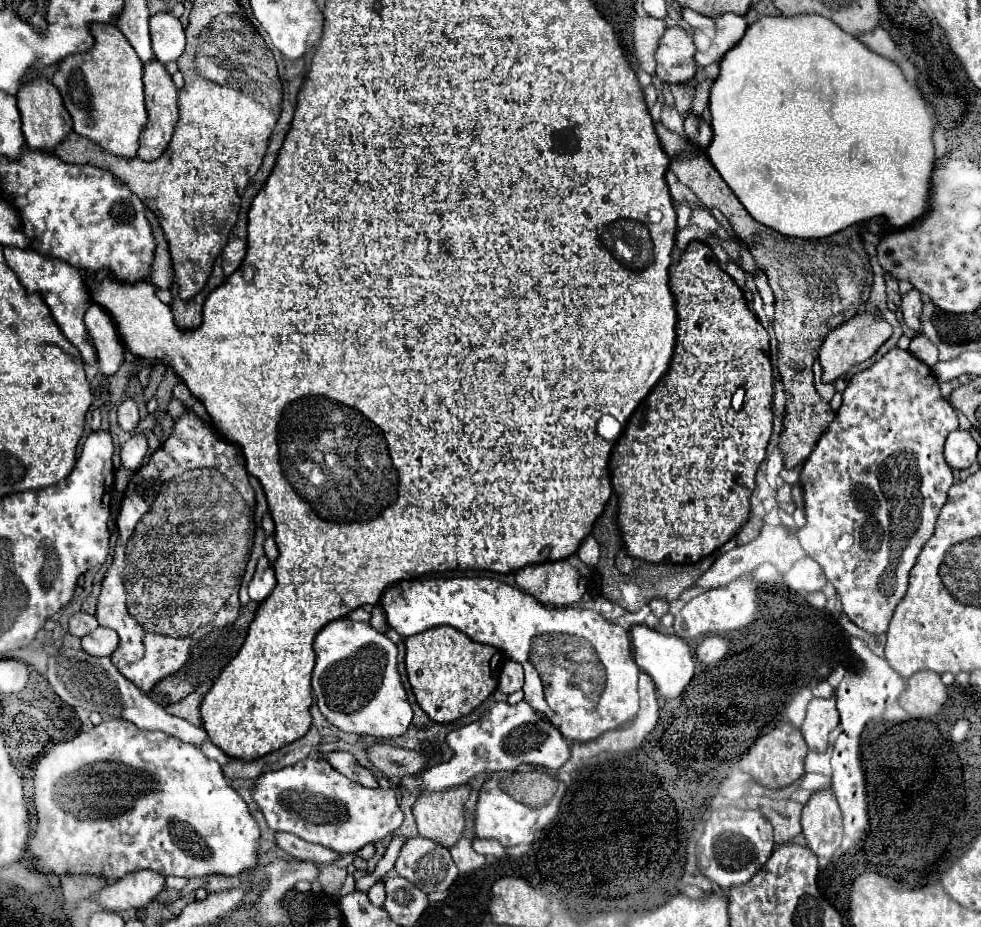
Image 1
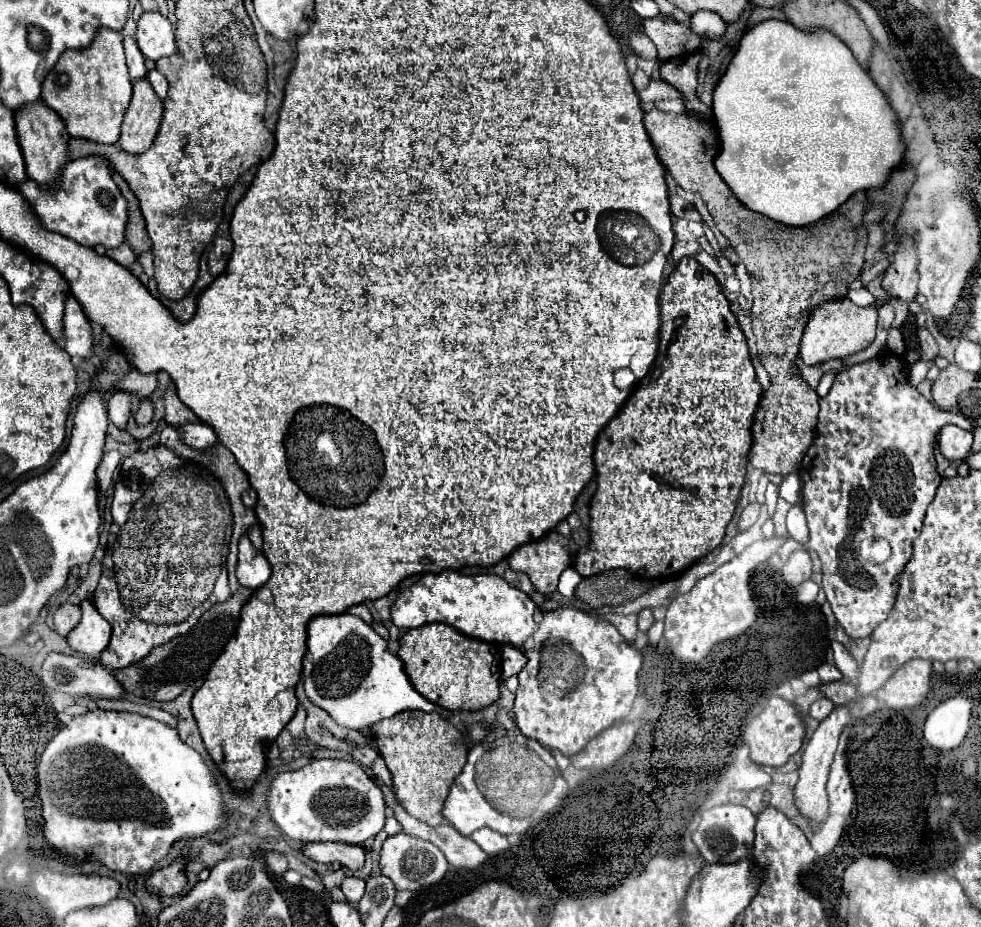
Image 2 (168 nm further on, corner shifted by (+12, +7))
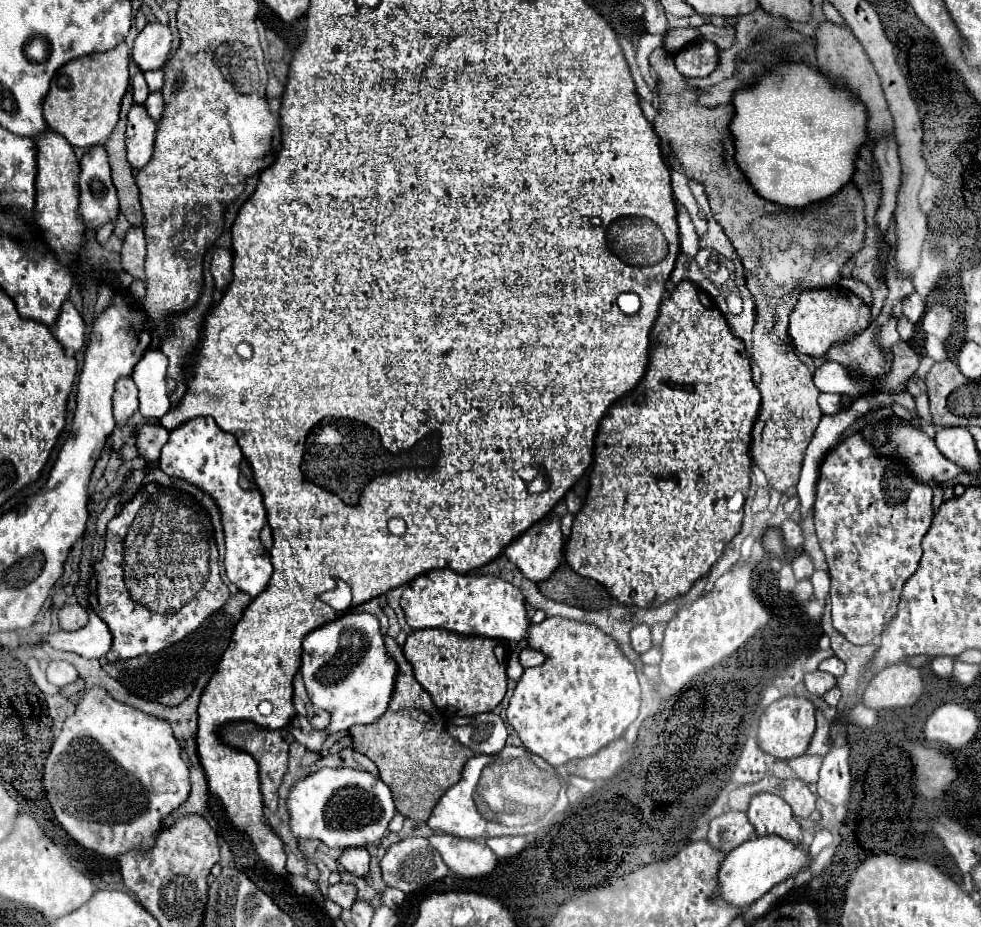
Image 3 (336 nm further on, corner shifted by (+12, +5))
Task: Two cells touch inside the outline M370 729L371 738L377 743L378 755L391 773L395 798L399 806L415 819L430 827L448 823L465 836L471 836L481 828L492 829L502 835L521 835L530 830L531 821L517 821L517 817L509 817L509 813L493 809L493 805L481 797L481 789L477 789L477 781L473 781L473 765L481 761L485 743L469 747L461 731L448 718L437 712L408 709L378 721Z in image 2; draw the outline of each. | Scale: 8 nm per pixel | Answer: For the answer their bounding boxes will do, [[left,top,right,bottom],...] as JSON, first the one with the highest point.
[[370,709,469,827],[441,743,531,836]]

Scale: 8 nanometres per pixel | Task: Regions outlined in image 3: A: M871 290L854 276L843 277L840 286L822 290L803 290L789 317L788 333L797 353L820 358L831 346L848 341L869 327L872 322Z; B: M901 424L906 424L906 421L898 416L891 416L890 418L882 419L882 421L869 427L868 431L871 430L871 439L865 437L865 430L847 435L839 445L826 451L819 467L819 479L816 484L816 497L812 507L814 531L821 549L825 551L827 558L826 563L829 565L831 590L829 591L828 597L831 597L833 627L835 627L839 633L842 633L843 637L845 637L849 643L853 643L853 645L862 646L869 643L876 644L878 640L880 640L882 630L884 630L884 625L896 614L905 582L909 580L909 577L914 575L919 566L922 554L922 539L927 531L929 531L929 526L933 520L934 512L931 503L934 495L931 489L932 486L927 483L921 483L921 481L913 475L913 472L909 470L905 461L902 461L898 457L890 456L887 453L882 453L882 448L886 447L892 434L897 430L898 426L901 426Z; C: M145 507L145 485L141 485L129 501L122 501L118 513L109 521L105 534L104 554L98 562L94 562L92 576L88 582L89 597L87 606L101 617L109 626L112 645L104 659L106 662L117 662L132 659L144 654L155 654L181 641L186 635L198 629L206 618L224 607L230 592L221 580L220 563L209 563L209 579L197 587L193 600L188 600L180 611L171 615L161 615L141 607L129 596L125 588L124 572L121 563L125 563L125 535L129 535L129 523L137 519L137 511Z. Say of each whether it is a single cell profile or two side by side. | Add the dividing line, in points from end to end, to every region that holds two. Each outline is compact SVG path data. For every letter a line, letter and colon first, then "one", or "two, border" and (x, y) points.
A: two, border (840, 286), (856, 294), (869, 306)
B: one
C: one

